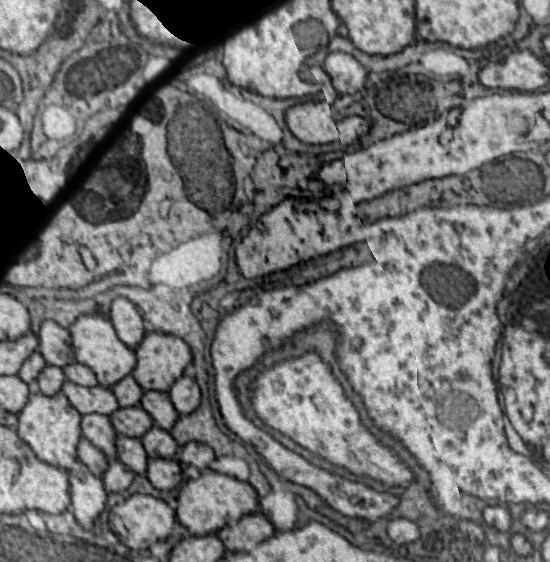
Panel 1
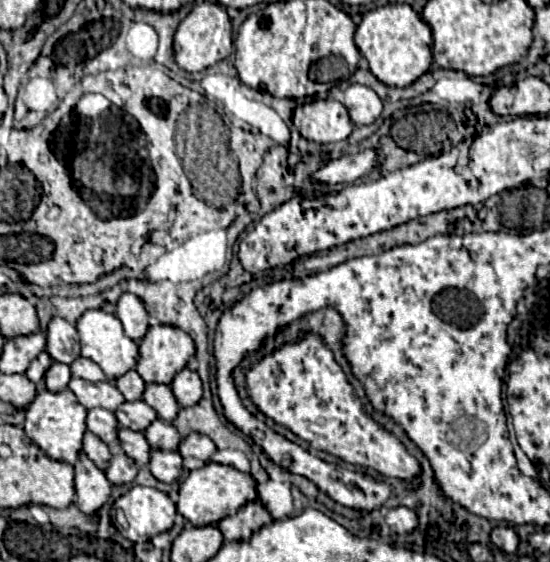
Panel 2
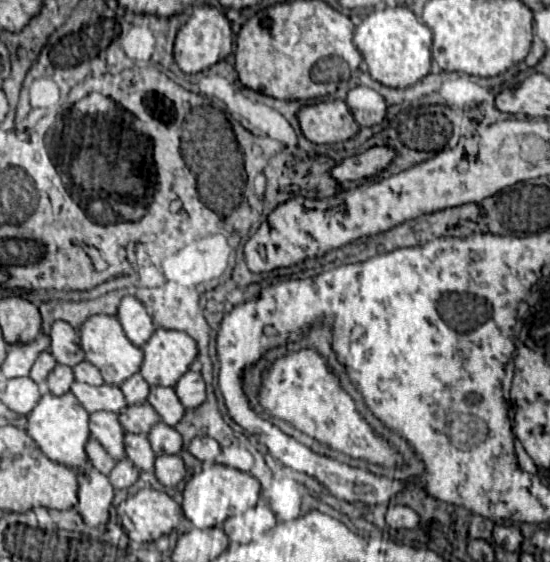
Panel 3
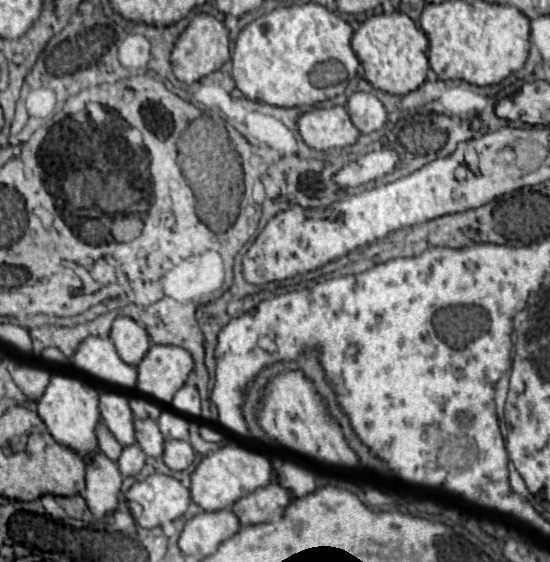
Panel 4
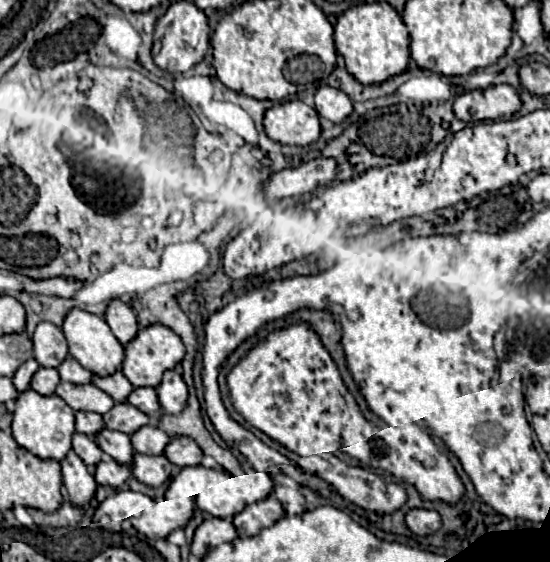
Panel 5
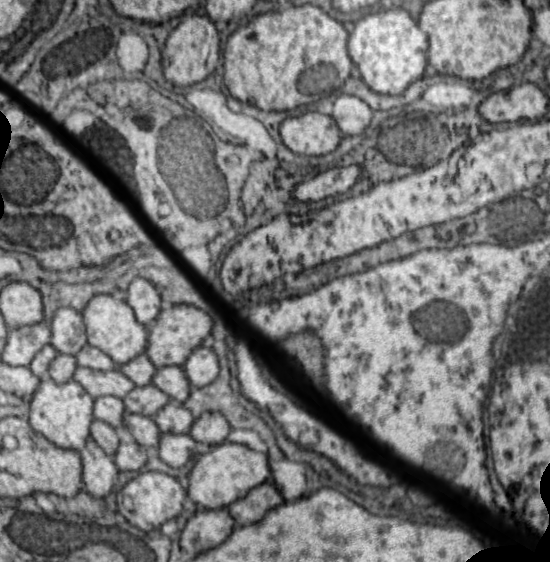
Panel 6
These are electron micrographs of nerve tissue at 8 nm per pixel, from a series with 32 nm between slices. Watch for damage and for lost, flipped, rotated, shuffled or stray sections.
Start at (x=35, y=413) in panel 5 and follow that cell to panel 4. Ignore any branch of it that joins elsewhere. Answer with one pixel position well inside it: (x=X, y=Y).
(x=70, y=406)

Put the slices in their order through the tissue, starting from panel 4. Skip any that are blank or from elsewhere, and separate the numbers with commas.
4, 3, 1, 2, 6, 5

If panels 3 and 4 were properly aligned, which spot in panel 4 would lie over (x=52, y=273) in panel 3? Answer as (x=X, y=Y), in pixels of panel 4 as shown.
(x=42, y=296)

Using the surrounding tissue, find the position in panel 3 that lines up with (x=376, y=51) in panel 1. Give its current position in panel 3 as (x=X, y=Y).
(x=394, y=82)

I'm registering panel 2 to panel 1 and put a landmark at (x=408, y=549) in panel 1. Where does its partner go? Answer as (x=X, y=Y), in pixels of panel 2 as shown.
(x=406, y=536)

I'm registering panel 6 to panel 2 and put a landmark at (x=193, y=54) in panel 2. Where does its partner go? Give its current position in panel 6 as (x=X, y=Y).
(x=181, y=69)

